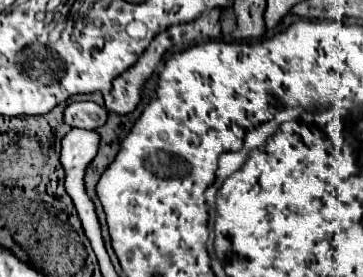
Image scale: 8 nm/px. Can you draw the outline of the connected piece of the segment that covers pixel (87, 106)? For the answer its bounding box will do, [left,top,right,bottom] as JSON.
[63,103,107,129]

